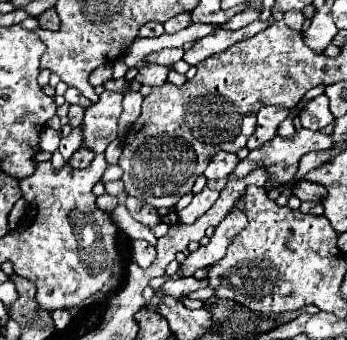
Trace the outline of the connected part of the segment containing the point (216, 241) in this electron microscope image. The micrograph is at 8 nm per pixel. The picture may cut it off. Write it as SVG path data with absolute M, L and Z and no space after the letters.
M232 210L215 228L210 242L206 246L200 246L196 252L190 252L188 258L180 264L180 270L182 270L180 276L194 276L194 272L198 268L204 268L204 266L210 266L210 264L222 260L228 244L246 224L248 224L248 220L246 220L244 212Z

